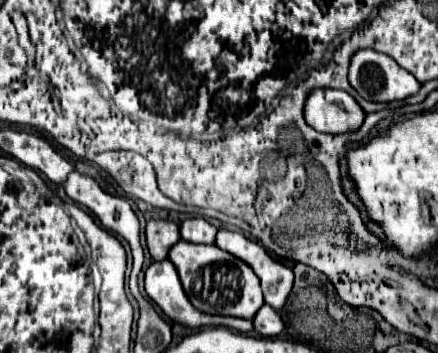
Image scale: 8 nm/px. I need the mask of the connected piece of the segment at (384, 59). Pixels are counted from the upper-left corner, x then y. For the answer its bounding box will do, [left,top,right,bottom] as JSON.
[348,48,420,102]

